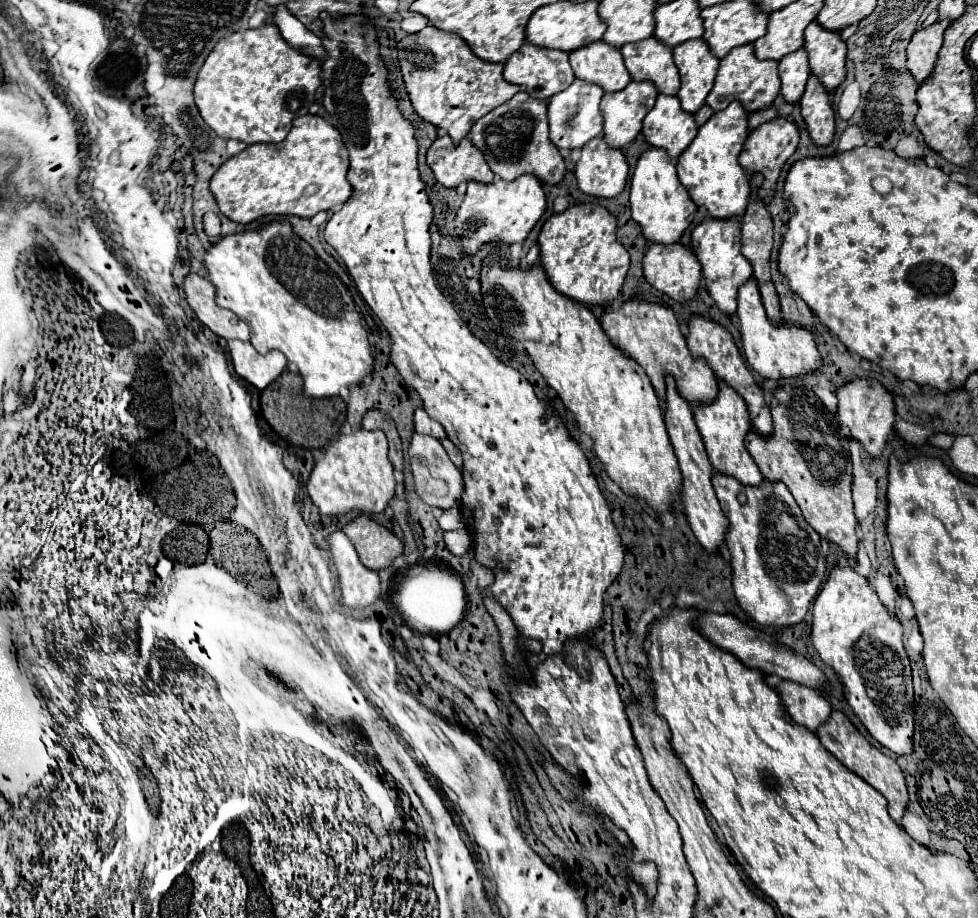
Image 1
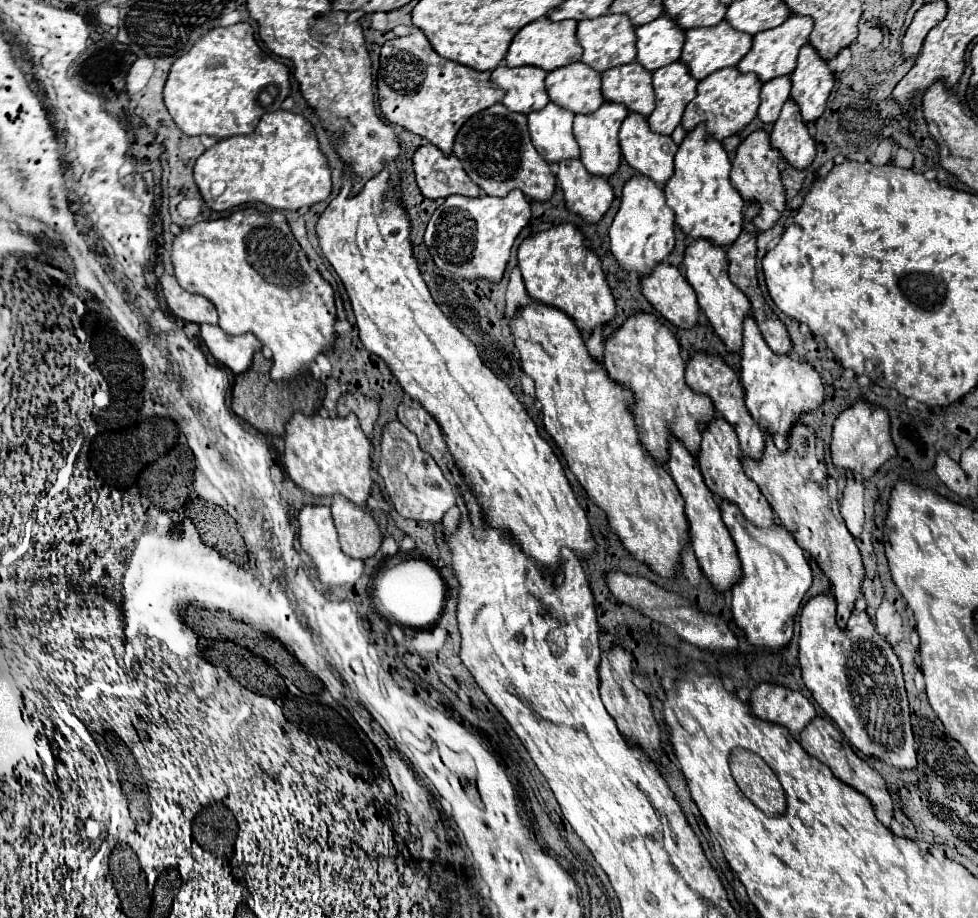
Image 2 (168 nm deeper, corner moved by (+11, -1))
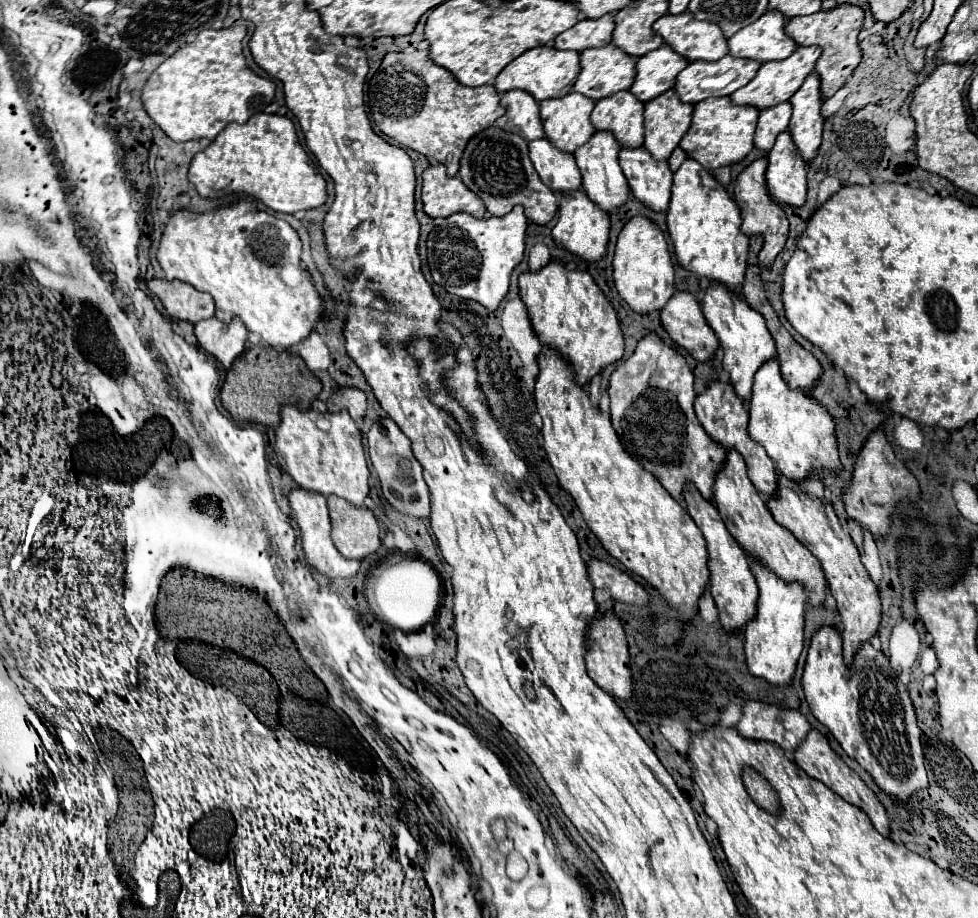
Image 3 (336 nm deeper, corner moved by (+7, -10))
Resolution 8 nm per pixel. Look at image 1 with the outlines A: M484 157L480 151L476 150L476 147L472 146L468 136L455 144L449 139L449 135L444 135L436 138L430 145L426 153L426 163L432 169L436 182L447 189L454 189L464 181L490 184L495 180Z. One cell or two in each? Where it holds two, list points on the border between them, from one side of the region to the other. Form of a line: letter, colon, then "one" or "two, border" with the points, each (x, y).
A: one

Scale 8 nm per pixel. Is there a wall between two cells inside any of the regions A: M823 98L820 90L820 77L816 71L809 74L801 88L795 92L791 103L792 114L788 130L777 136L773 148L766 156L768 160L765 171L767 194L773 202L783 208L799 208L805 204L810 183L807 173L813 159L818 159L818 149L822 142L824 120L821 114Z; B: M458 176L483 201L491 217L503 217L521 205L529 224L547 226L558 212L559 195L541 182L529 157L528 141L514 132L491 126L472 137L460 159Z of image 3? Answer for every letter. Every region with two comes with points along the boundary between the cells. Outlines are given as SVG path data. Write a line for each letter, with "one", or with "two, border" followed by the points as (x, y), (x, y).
A: two, border (788, 130), (796, 150), (809, 165)
B: one

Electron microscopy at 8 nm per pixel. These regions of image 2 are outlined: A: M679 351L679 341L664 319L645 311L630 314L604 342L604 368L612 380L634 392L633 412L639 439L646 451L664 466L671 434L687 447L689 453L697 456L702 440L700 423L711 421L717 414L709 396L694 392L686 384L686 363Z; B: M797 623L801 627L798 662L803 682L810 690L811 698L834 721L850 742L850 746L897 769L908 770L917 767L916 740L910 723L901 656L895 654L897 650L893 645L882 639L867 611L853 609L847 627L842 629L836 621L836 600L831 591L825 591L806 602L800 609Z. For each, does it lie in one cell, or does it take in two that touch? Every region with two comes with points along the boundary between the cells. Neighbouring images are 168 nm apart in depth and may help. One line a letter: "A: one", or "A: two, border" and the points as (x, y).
A: one
B: one

